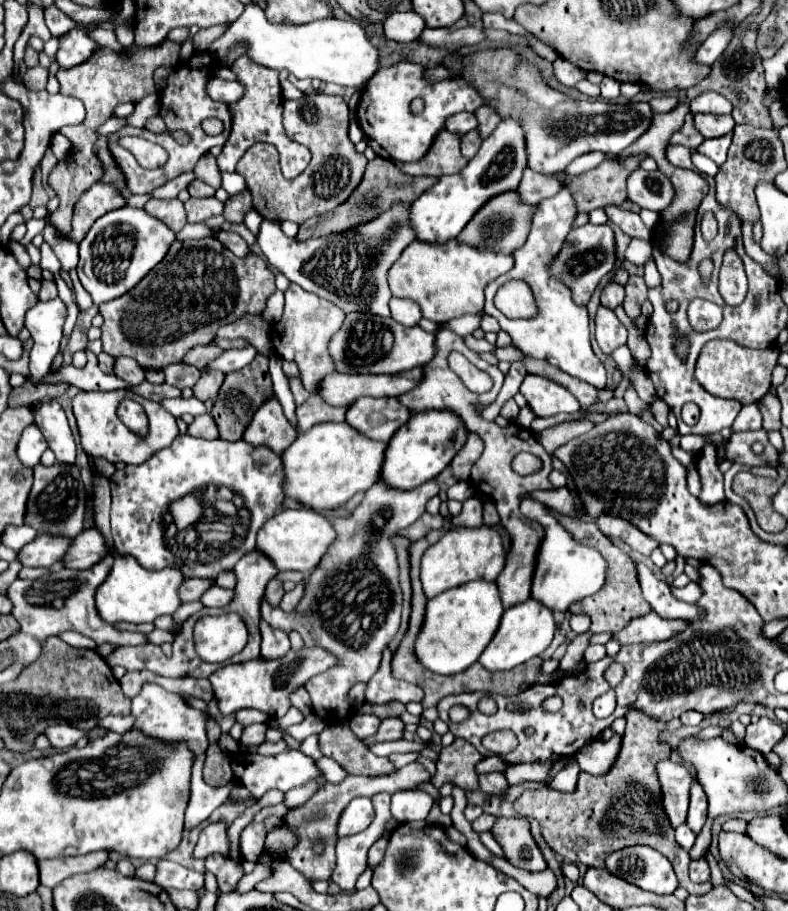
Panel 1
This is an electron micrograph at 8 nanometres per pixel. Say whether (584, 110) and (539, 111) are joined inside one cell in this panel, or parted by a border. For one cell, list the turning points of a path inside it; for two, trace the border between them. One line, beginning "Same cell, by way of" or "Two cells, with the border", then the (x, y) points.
Same cell, by way of (562, 107)

